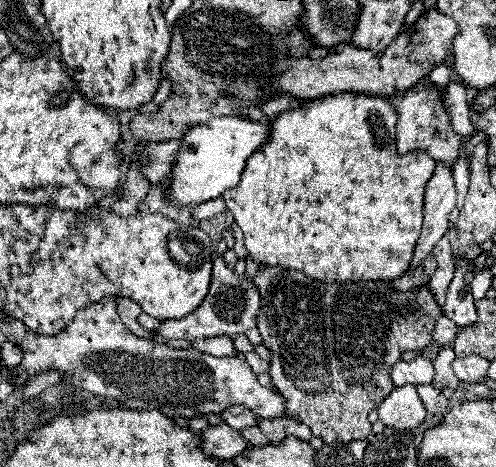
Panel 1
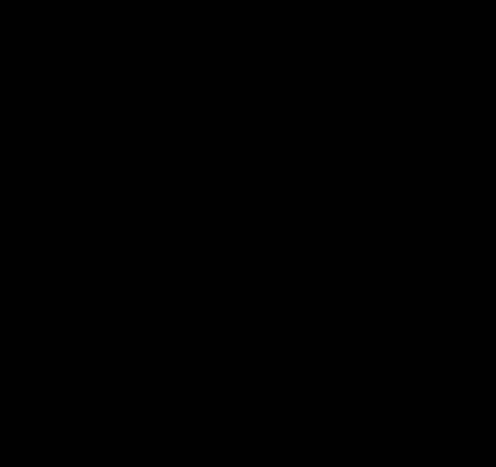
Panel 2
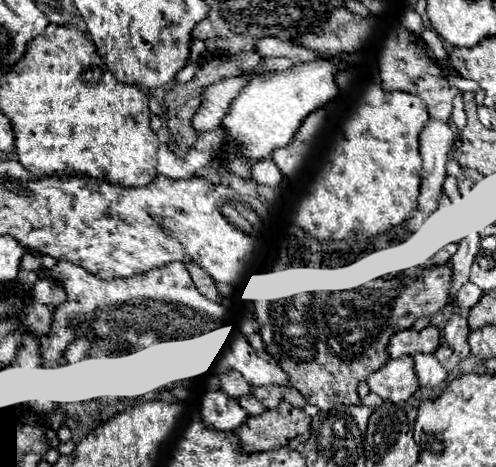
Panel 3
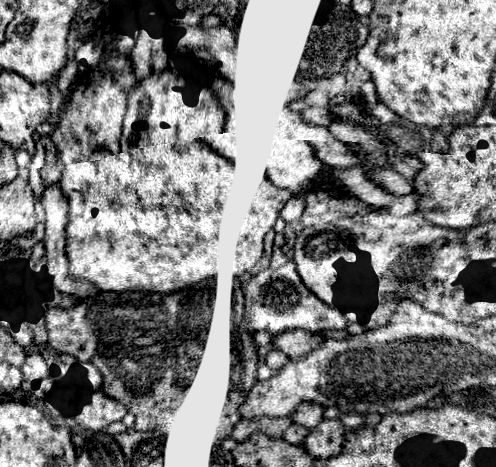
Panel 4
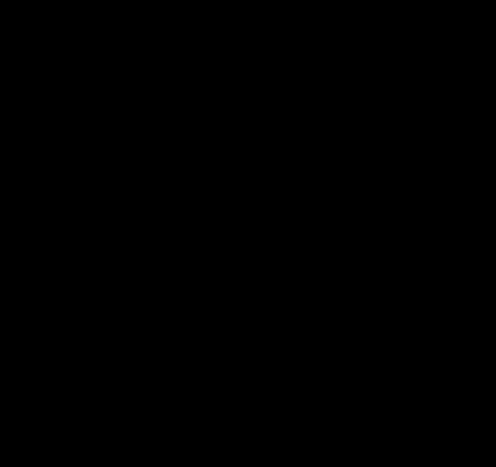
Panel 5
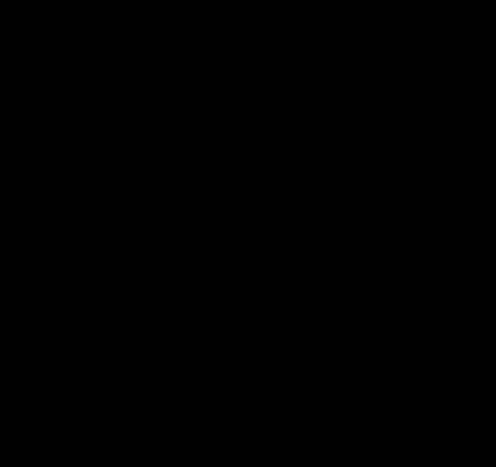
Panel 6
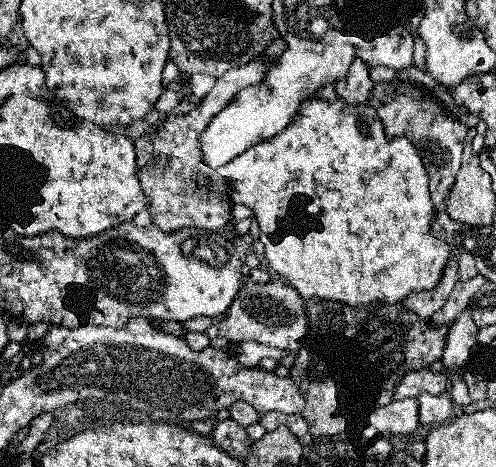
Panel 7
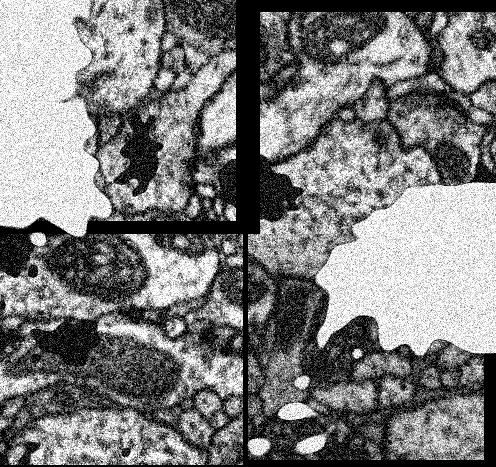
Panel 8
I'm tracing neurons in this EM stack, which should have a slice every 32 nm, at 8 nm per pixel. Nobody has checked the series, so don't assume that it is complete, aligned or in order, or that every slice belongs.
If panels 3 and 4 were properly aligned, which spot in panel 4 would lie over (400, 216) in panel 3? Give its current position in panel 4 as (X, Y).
(87, 277)

